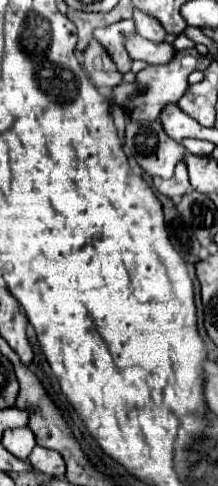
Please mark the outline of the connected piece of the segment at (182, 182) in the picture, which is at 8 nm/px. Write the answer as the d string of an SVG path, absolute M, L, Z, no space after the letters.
M185 161L177 163L173 179L157 179L157 177L153 177L153 185L155 185L155 189L159 193L167 195L169 199L173 199L177 203L185 193L191 191L191 183L189 183L189 177L187 177Z

